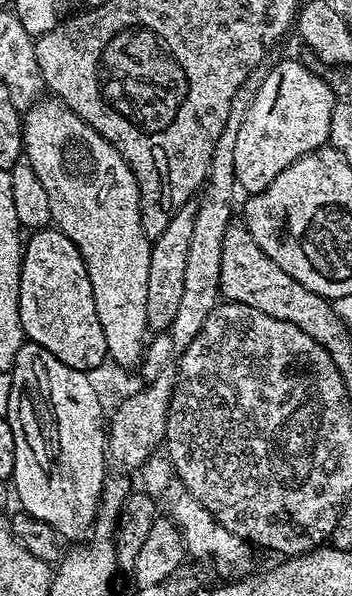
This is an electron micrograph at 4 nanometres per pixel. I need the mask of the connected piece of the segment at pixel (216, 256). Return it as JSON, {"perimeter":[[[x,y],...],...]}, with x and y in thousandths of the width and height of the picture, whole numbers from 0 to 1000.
{"perimeter":[[[739,109],[662,163],[651,196],[616,243],[605,250],[599,275],[588,285],[582,312],[554,349],[548,371],[548,404],[537,404],[537,431],[526,436],[526,480],[514,492],[514,505],[503,517],[503,532],[491,532],[480,560],[500,591],[517,592],[571,559],[571,545],[582,545],[582,532],[605,525],[605,518],[628,507],[622,473],[628,471],[631,424],[639,391],[656,366],[656,339],[668,334],[673,309],[668,304],[668,279],[662,277],[662,250],[673,250],[673,216],[685,216],[685,203],[696,203],[696,190],[730,156],[741,149],[741,136],[759,128],[761,114]]]}

